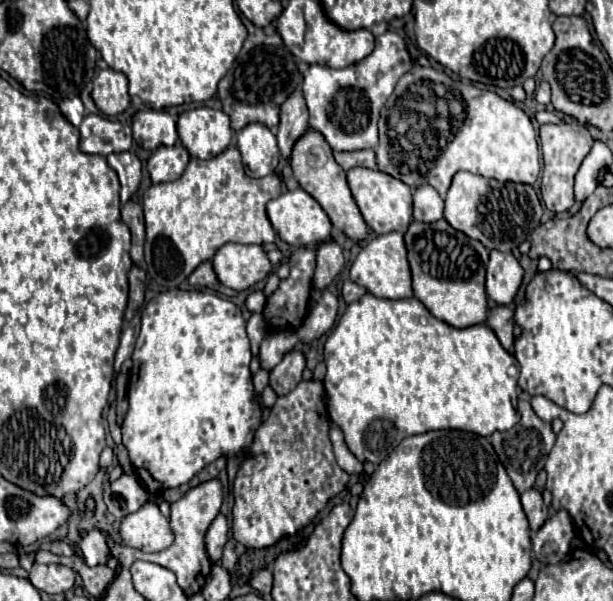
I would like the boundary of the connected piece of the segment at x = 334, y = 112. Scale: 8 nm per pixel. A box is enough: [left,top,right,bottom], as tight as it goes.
[302,31,414,151]

